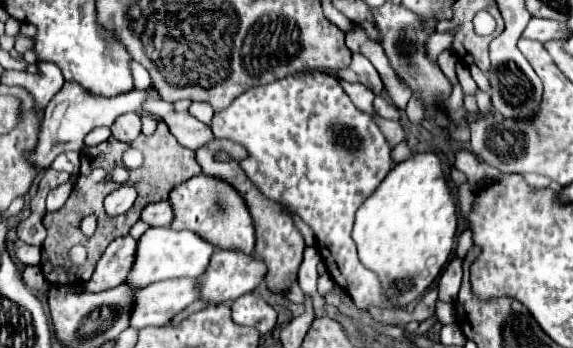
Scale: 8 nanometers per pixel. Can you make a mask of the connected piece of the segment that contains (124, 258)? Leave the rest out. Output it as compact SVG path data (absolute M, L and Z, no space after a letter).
M127 234L113 240L103 252L101 260L95 266L91 280L85 284L89 292L103 292L125 282L135 260L135 240Z

